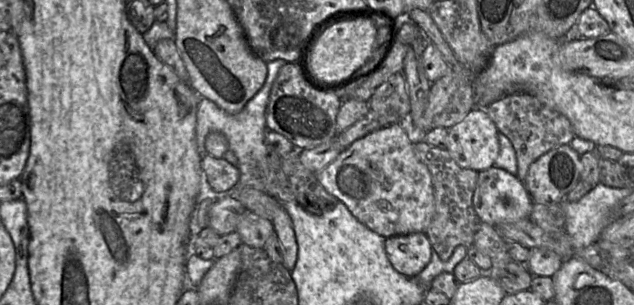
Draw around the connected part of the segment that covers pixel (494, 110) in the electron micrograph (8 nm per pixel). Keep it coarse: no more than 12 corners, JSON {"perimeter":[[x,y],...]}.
{"perimeter":[[527,93],[483,109],[513,145],[516,177],[575,137],[564,115]]}

